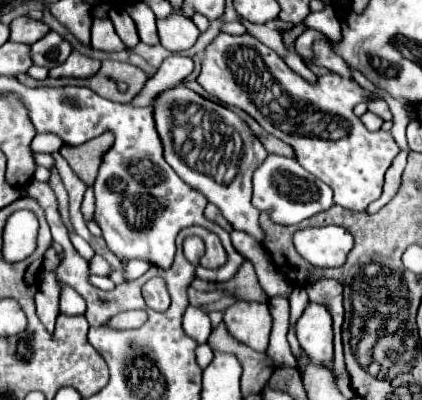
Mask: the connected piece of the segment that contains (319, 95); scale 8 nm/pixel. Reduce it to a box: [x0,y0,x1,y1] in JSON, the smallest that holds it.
[196,34,400,212]

